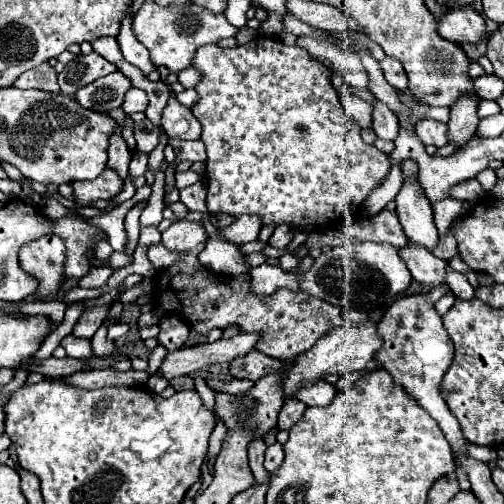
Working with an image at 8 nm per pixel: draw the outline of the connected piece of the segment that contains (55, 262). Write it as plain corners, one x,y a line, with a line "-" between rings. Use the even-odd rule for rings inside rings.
42,236
40,240
28,242
26,246
20,248
18,260
24,272
28,272
38,282
38,288
32,294
36,300
46,300
60,292
64,284
64,240
60,240
60,236

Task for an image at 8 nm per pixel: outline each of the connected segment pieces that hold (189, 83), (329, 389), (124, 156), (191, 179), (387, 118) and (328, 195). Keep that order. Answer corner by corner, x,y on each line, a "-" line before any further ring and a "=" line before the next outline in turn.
188,67
177,73
178,81
186,88
193,89
201,79
201,73
191,67
=
318,380
316,384
304,384
300,392
296,392
296,398
304,402
306,406
326,406
336,396
336,388
324,380
=
117,125
114,134
110,137
108,148
108,166
126,182
131,155
126,142
122,137
122,127
=
191,169
185,172
177,172
175,178
176,178
175,186
179,190
191,186
193,184
196,184
196,182
200,180
200,176
198,176
198,174
196,174
196,172
193,172
=
382,102
374,104
372,118
374,118
372,128
378,134
378,138
394,141
394,138
398,136
398,118
=
256,36
254,40
250,40
244,46
234,46
234,48
220,48
216,44
208,44
198,48
194,62
194,68
198,68
202,72
202,82
196,86
196,92
200,94
200,102
192,108
192,114
198,118
198,122
202,124
202,136
200,140
206,144
206,210
210,214
232,214
236,218
244,216
244,214
258,214
262,218
262,224
288,224
294,228
300,226
314,226
316,230
336,230
342,226
344,218
354,220
354,216
358,214
362,202
368,198
368,194
388,176
390,172
390,162
388,156
384,152
380,152
376,146
368,146
362,142
360,138
360,126
358,122
344,110
344,106
340,104
340,98
332,86
332,72
328,72
328,68
324,68
320,62
312,60
312,56
308,56
308,52
304,52
300,46
286,46
282,40
278,38
270,38
270,36

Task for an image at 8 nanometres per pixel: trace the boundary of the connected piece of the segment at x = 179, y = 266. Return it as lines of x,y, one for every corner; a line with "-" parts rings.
178,220
168,230
162,232
162,244
168,250
178,252
182,258
168,266
166,270
156,272
154,288
154,310
164,314
180,314
198,334
206,336
212,328
238,326
240,332
258,332
260,340
256,350
272,358
294,358
316,344
320,336
328,330
342,326
346,320
342,308
336,308
320,298
308,296
306,292
288,292
280,290
276,296
252,296
250,276
222,276
204,268
198,260
198,254
204,250
208,234
202,224
190,220

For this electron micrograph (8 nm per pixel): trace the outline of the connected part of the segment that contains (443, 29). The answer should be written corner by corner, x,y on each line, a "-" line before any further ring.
456,8
444,14
438,20
438,32
442,38
454,42
454,44
466,44
466,42
480,42
486,38
486,28
484,28
484,18
472,8

